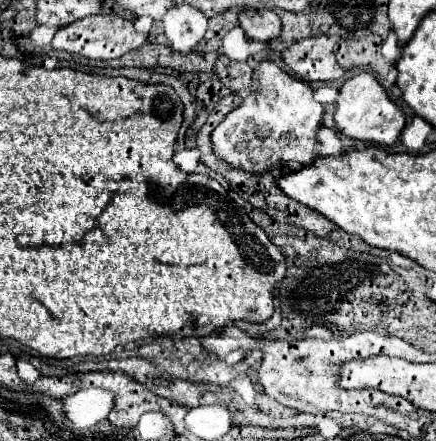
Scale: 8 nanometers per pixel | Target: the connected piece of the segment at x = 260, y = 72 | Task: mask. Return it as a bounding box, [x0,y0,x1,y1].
[213,60,325,176]

